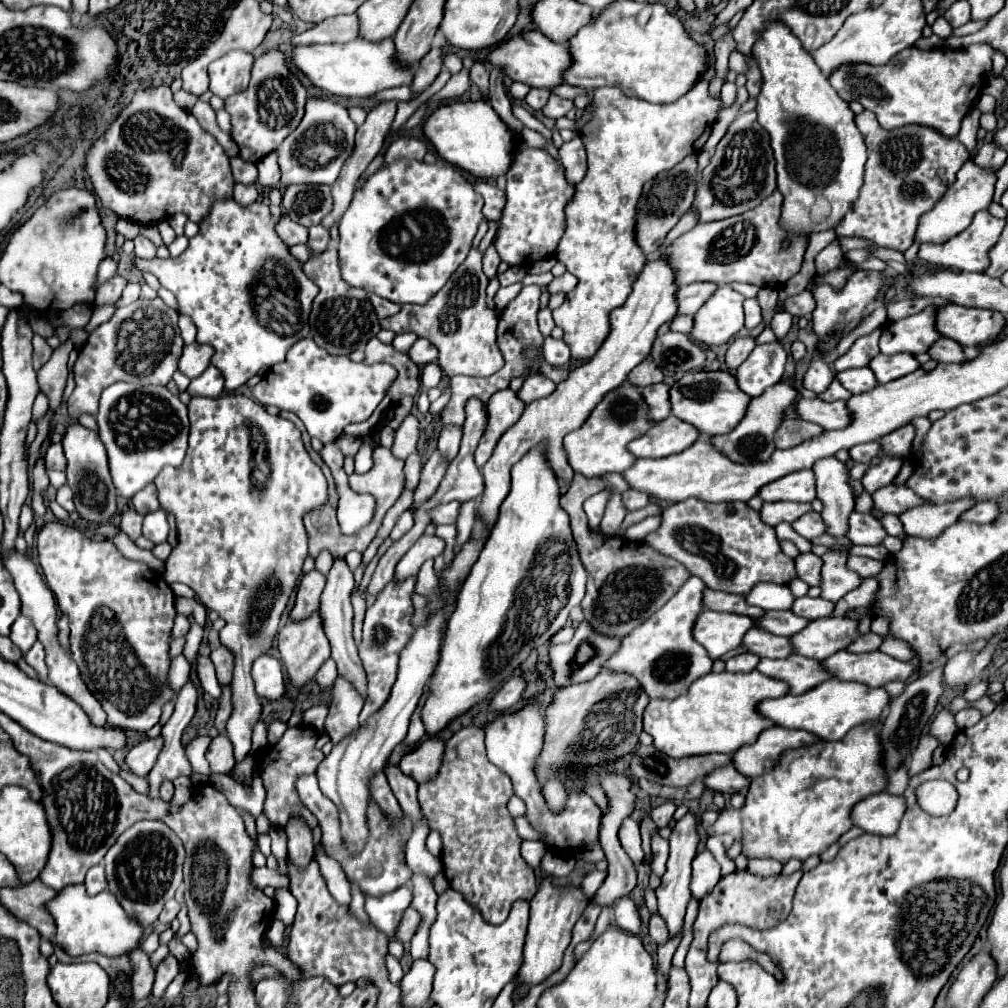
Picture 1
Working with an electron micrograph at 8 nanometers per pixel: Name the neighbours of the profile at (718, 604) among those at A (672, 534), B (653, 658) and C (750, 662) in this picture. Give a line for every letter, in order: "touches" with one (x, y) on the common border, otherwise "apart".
A: touches (726, 590)
B: touches (703, 598)
C: apart

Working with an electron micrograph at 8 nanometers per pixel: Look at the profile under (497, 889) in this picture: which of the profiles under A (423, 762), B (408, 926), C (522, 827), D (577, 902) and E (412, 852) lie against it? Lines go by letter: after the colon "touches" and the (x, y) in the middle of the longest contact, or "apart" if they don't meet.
A: touches (439, 766)
B: apart
C: touches (515, 829)
D: touches (534, 893)
E: touches (427, 819)

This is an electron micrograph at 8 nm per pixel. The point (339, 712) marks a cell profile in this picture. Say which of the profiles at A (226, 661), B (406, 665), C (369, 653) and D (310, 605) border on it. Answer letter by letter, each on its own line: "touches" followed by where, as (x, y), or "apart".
A: apart
B: touches (347, 736)
C: touches (360, 713)
D: apart

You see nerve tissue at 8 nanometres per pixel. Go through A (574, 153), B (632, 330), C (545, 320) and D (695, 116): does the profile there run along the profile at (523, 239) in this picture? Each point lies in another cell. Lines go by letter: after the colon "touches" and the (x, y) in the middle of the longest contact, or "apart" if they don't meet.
A: touches (565, 174)
B: apart
C: apart
D: touches (566, 219)

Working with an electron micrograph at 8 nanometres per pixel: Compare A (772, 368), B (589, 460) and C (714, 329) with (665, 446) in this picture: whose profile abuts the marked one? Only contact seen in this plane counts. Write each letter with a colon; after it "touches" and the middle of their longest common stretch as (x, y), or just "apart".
A: apart
B: touches (634, 439)
C: apart

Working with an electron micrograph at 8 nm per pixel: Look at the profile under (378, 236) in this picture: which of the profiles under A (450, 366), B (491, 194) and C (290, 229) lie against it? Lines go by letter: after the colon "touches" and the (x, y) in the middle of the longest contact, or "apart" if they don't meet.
A: touches (442, 287)
B: touches (481, 197)
C: apart

